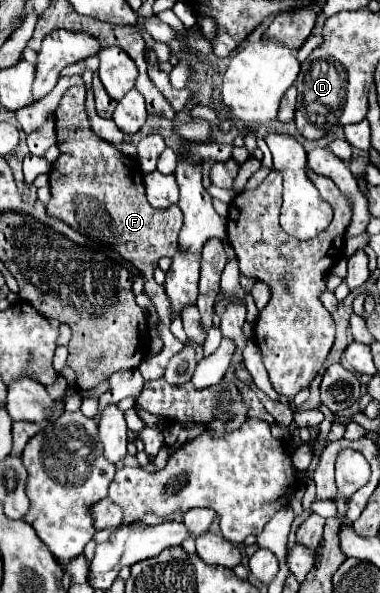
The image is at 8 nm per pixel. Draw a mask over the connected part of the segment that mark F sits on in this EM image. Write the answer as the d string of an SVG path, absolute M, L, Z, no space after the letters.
M72 86L60 100L56 116L56 132L58 132L58 148L60 154L50 170L50 192L52 198L48 202L48 214L64 220L72 228L82 234L96 238L104 244L116 248L124 260L132 262L140 274L144 276L144 292L152 298L154 308L158 310L160 324L158 330L164 340L164 348L158 356L146 358L138 370L144 380L158 380L164 376L164 370L174 354L178 354L184 344L178 342L168 326L170 326L170 302L162 286L154 282L154 270L158 268L158 260L162 256L174 256L178 250L178 232L182 228L182 212L178 206L170 206L166 210L152 208L146 200L142 186L142 170L134 158L120 154L112 144L102 140L90 130L88 116L84 110L86 90L82 86Z

